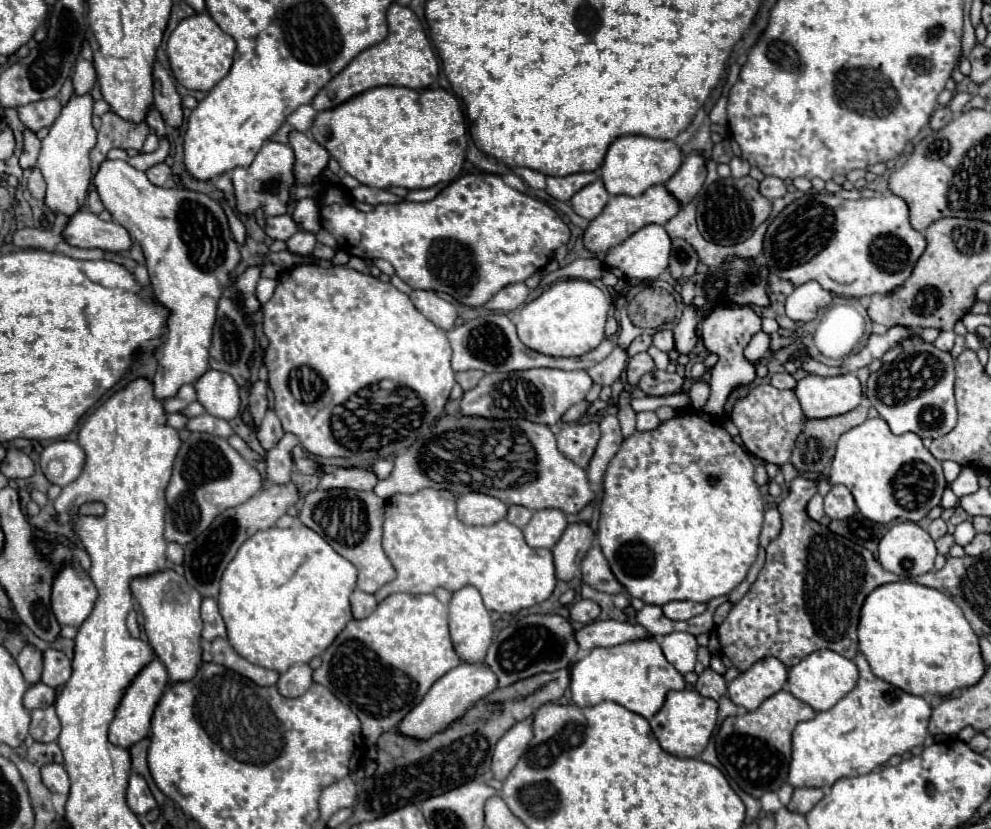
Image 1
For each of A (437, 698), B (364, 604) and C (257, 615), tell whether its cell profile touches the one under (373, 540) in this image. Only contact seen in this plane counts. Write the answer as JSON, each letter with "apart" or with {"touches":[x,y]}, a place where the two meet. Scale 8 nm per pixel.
{"A":"apart","B":{"touches":[364,591]},"C":{"touches":[334,550]}}

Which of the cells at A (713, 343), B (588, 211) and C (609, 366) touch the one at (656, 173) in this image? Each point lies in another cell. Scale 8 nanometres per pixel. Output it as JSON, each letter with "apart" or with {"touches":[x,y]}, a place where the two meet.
{"A":"apart","B":{"touches":[604,187]},"C":"apart"}

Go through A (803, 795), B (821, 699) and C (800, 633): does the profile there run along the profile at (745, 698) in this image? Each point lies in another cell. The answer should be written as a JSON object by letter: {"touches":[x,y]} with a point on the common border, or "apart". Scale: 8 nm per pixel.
{"A":"apart","B":{"touches":[786,678]},"C":{"touches":[764,658]}}

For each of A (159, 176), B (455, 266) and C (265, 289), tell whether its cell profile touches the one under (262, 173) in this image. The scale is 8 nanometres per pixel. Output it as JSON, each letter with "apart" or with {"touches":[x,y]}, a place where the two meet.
{"A":"apart","B":{"touches":[293,163]},"C":"apart"}

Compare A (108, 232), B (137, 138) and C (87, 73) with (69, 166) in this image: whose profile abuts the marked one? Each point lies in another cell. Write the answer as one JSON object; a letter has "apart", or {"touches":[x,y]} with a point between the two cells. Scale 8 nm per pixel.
{"A":{"touches":[77,211]},"B":{"touches":[91,151]},"C":{"touches":[82,94]}}

